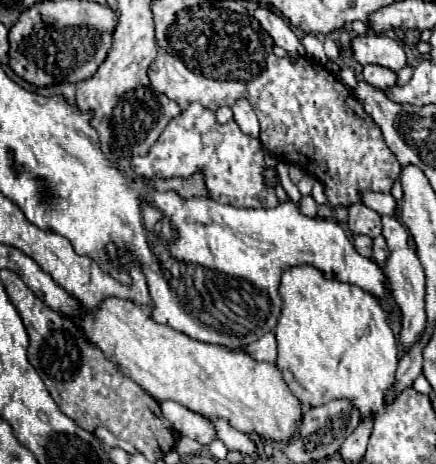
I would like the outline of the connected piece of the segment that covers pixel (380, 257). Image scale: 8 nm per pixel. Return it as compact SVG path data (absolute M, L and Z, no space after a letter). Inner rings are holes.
M380 235L380 237L376 237L374 239L374 255L372 255L372 259L382 267L384 263L386 263L386 259L388 259L388 245L386 245L386 239Z

